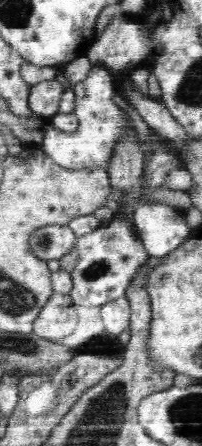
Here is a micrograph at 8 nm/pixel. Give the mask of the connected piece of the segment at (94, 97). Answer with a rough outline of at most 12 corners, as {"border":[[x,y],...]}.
{"border":[[93,63],[73,87],[78,126],[51,124],[41,149],[61,167],[105,167],[127,127],[115,75]]}

